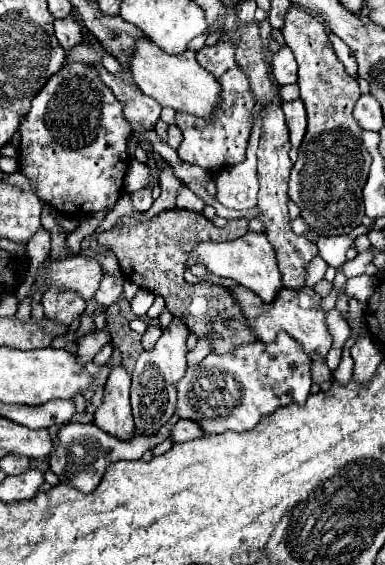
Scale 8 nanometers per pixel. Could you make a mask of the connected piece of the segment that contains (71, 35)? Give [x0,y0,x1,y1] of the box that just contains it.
[55,16,83,52]

